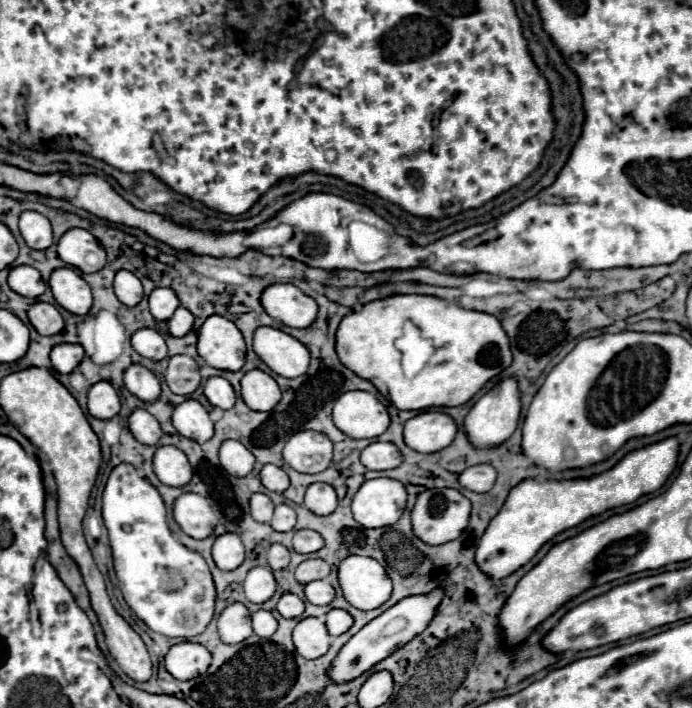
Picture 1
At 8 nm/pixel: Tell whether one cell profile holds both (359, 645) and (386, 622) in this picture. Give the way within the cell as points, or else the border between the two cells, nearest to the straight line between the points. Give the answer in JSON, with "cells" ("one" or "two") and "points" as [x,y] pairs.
{"cells":"one","points":[[372,632]]}

